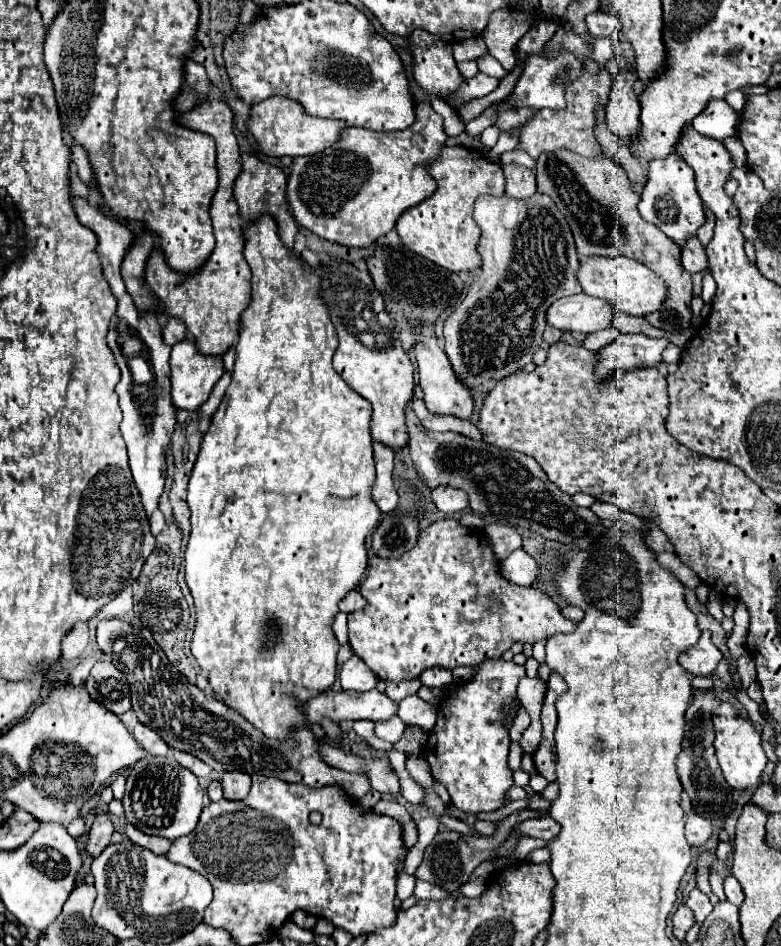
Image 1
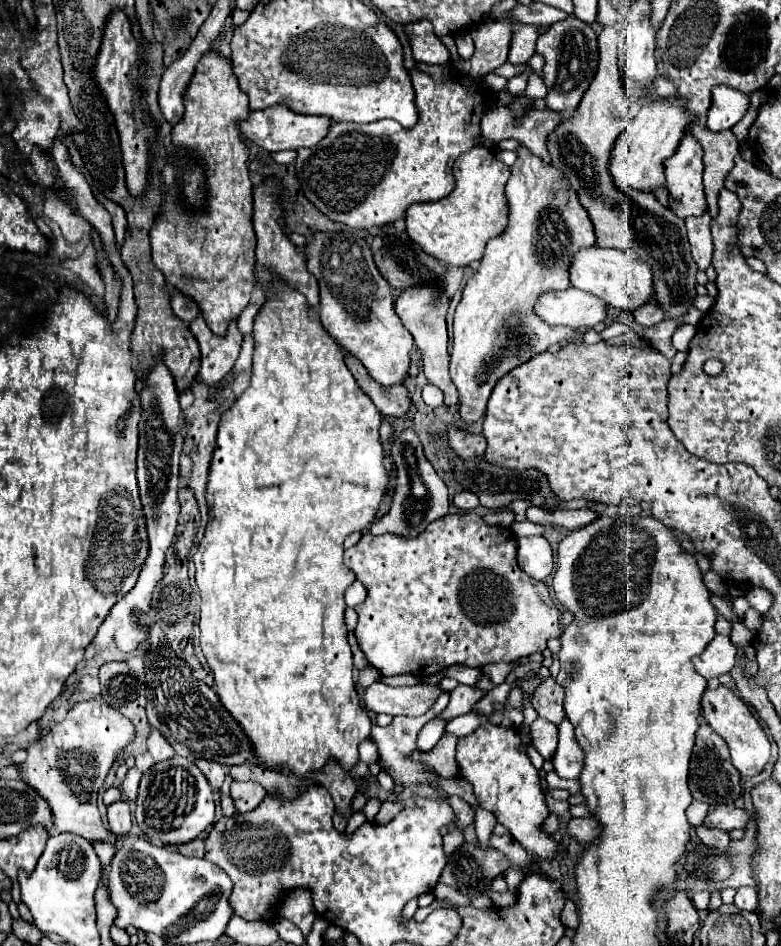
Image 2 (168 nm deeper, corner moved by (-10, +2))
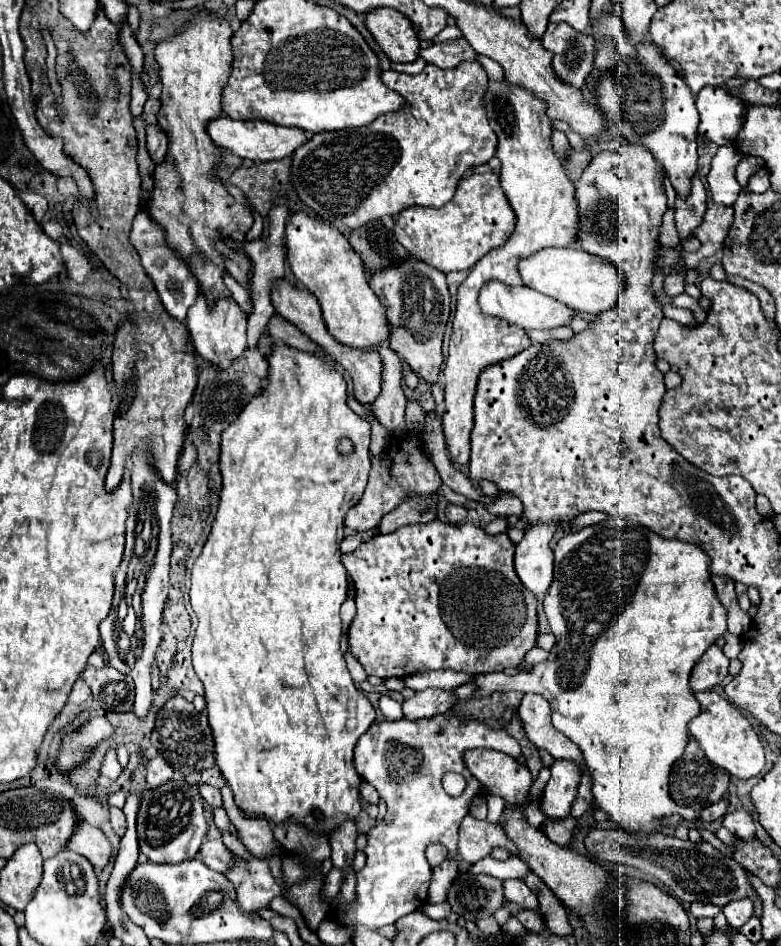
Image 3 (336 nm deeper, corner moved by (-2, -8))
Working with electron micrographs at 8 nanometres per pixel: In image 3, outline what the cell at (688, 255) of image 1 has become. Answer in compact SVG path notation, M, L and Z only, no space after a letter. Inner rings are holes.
M694 174L692 178L692 188L690 194L686 198L676 196L676 228L684 238L692 238L694 226L698 226L698 222L702 222L702 214L706 212L706 188L700 180L698 174Z

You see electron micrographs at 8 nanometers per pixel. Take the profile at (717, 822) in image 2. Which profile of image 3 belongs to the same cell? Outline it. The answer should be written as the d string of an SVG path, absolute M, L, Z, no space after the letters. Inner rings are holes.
M736 810L726 814L722 820L722 826L726 826L738 838L752 838L756 832L754 818L746 810Z

